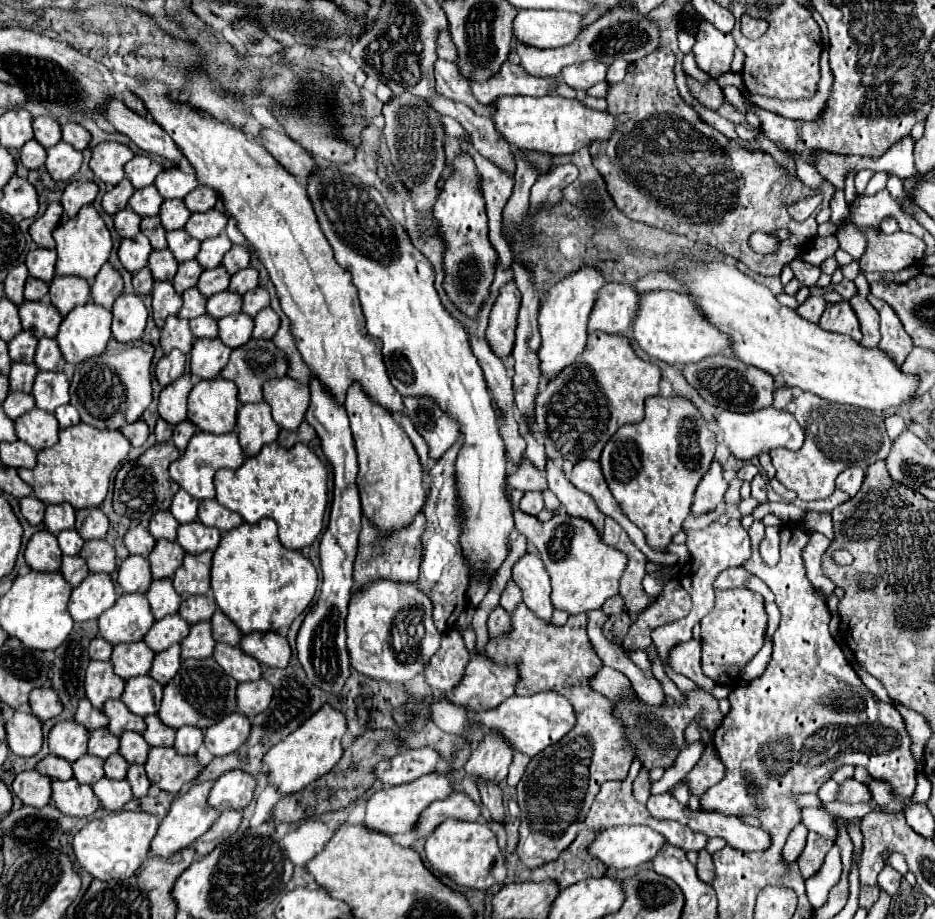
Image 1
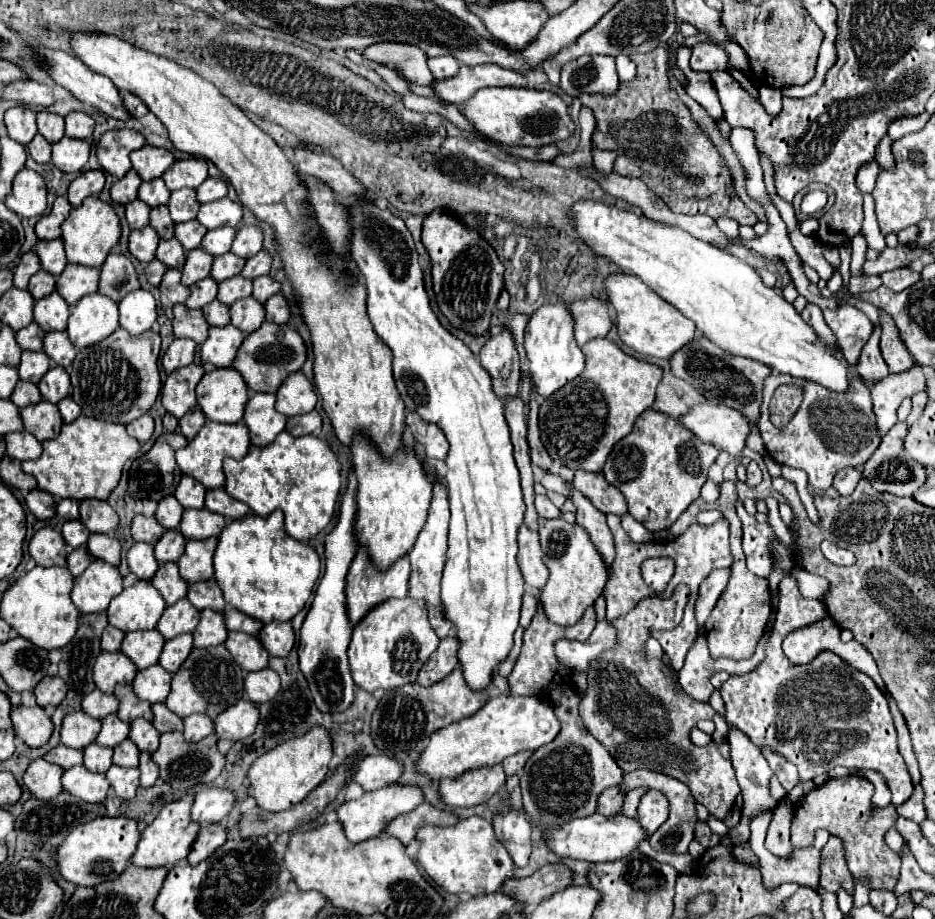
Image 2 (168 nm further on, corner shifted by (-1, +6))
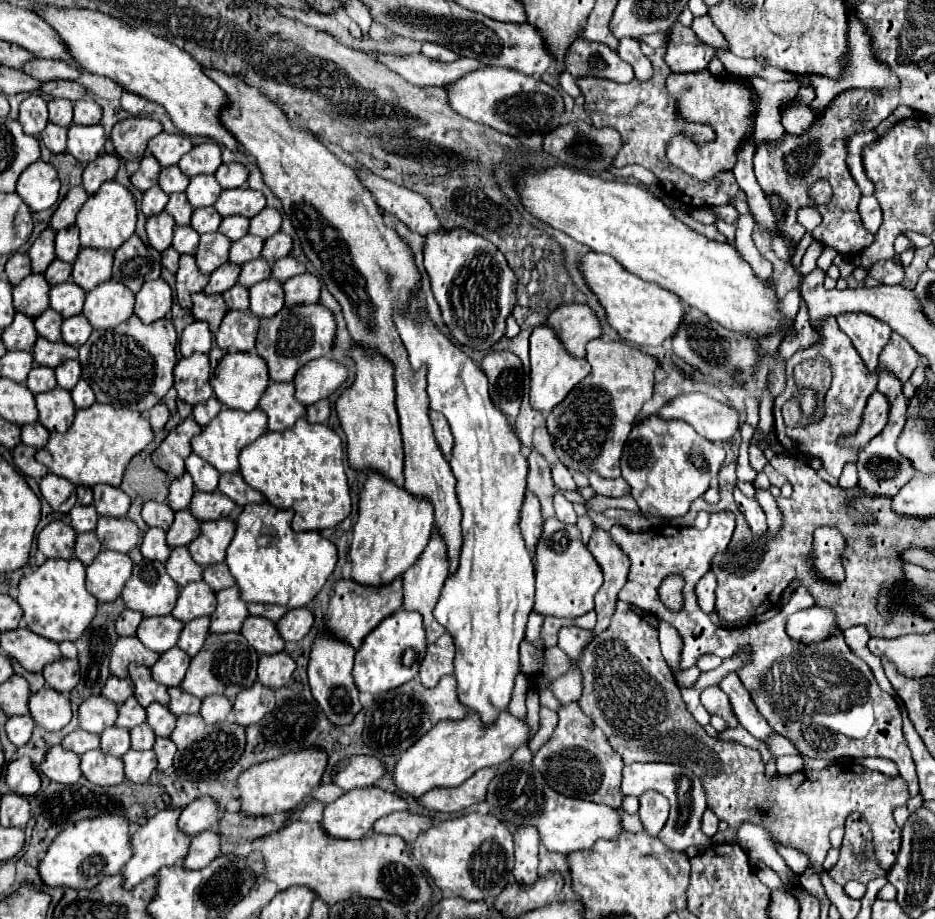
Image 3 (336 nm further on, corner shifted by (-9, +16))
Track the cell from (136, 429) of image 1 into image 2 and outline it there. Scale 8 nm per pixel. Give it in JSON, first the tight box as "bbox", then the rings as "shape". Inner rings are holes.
{"bbox":[127,412,155,444],"shape":[[[149,412],[143,414],[141,418],[133,420],[131,424],[127,424],[127,432],[129,432],[133,438],[137,438],[141,444],[147,442],[147,440],[153,436],[153,430],[155,430],[155,422],[153,422],[153,418],[151,418]]]}

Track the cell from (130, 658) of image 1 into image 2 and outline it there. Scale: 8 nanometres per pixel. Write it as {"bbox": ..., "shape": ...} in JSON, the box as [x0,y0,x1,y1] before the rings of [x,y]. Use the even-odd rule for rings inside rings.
{"bbox":[121,630,165,670],"shape":[[[155,630],[147,632],[135,632],[135,634],[125,634],[121,652],[129,656],[139,670],[155,664],[159,660],[159,654],[163,650],[165,638]]]}

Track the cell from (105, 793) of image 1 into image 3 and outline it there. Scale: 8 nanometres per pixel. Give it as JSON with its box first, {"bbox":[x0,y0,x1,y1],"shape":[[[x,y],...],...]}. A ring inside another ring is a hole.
{"bbox":[123,750,157,784],"shape":[[[129,750],[123,756],[123,764],[125,764],[125,778],[133,784],[143,784],[155,770],[157,760],[155,760],[153,750],[147,750],[147,752]]]}

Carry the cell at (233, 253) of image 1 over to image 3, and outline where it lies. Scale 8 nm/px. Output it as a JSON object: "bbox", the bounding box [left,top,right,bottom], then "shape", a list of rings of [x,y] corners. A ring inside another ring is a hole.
{"bbox":[249,208,281,238],"shape":[[[263,208],[257,216],[251,218],[249,234],[271,238],[275,232],[279,232],[279,226],[281,226],[281,214],[275,208]]]}

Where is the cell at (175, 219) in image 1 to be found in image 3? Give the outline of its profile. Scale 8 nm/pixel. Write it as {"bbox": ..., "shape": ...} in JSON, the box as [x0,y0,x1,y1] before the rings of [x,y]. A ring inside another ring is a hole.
{"bbox":[185,176,221,208],"shape":[[[195,176],[191,178],[185,194],[187,200],[191,202],[193,208],[203,208],[203,206],[213,206],[221,188],[213,176]]]}

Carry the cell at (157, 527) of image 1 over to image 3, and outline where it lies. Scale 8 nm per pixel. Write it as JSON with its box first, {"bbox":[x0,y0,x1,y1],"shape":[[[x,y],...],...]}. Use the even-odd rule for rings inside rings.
{"bbox":[167,472,195,512],"shape":[[[185,472],[185,476],[181,480],[171,482],[167,504],[173,512],[185,510],[185,508],[189,508],[193,494],[195,494],[195,486],[191,484],[191,476],[187,476],[187,472]]]}

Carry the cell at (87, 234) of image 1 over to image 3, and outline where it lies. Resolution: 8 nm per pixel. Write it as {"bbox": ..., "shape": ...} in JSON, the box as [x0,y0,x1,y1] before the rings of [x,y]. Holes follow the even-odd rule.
{"bbox":[75,180,137,250],"shape":[[[115,180],[105,182],[93,196],[87,198],[87,202],[83,204],[83,208],[77,214],[75,224],[81,230],[79,240],[83,248],[101,248],[95,244],[103,244],[103,248],[117,250],[135,232],[135,224],[137,224],[135,200],[125,186],[117,184]]]}

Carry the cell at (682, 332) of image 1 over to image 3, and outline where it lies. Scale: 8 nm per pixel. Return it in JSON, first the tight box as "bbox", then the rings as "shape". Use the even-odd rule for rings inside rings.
{"bbox":[579,252,685,346],"shape":[[[589,252],[579,268],[585,274],[589,288],[597,294],[599,302],[605,306],[609,324],[621,334],[623,340],[641,346],[659,346],[667,338],[673,338],[675,332],[679,330],[685,318],[685,308],[679,296],[675,296],[673,292],[663,290],[657,284],[647,284],[639,276],[633,276],[615,258],[607,254]]]}

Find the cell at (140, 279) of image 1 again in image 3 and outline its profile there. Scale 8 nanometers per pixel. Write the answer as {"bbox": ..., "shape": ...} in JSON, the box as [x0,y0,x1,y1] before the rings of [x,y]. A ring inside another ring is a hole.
{"bbox":[161,248,179,274],"shape":[[[167,248],[167,250],[161,254],[161,264],[163,264],[171,274],[177,272],[177,262],[179,262],[179,254],[177,254],[173,248]]]}

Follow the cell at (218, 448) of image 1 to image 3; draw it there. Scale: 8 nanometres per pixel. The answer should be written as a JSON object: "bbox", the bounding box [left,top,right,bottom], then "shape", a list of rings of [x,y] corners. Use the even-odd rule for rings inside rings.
{"bbox":[191,408,267,474],"shape":[[[221,408],[221,412],[203,428],[203,432],[191,440],[191,448],[193,448],[193,454],[197,454],[205,462],[213,464],[221,474],[237,472],[239,450],[249,446],[251,442],[255,442],[265,432],[267,432],[267,418],[263,416],[263,412],[259,412],[259,408],[255,408],[253,412]]]}

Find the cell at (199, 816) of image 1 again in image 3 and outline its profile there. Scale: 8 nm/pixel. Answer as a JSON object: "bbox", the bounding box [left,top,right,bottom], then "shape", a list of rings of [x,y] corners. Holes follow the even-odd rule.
{"bbox":[123,806,191,888],"shape":[[[179,806],[179,808],[165,808],[159,814],[155,814],[147,824],[139,826],[133,832],[133,836],[131,836],[131,840],[133,840],[133,856],[123,868],[125,888],[133,888],[139,882],[143,882],[145,878],[155,876],[163,866],[183,864],[183,860],[185,860],[185,856],[189,852],[189,846],[191,846],[191,836],[181,832],[179,826],[177,826],[181,810],[183,810],[183,806]]]}

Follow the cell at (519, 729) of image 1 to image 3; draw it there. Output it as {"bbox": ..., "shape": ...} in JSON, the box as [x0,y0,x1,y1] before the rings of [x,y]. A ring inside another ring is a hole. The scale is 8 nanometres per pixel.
{"bbox":[393,710,531,796],"shape":[[[509,710],[499,712],[493,724],[483,724],[475,712],[457,722],[443,720],[399,756],[393,780],[401,792],[411,796],[423,796],[435,786],[459,786],[477,770],[485,766],[499,766],[509,760],[511,754],[529,740],[529,734],[531,726],[527,724],[527,718],[517,718]]]}

